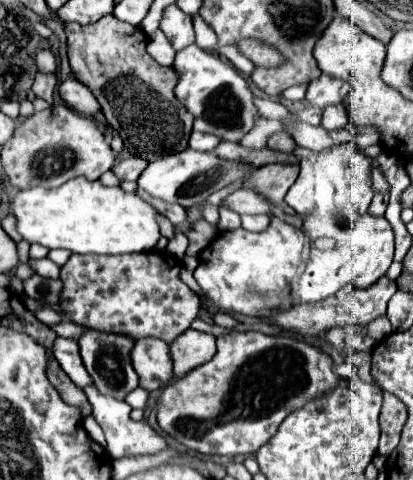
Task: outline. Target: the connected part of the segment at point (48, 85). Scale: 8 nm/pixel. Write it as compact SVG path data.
M37 74L33 82L33 92L37 98L43 98L45 102L53 104L53 92L55 92L57 76L55 74Z

